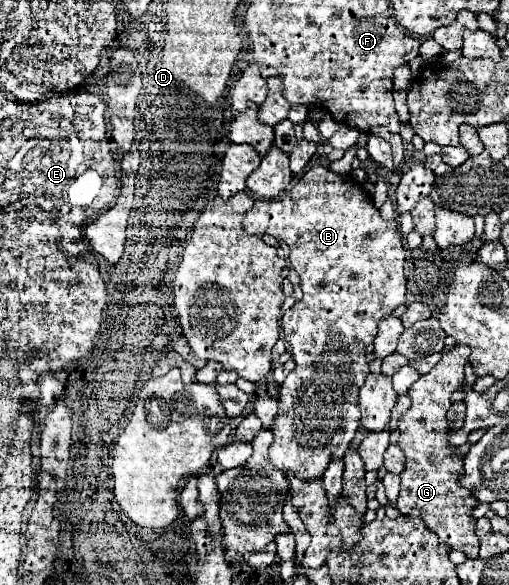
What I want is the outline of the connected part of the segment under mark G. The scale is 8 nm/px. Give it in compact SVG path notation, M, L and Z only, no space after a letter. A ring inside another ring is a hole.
M456 346L454 350L446 352L428 374L414 382L408 392L412 406L398 420L398 444L406 454L406 468L400 474L402 488L396 508L406 516L422 518L426 526L430 526L430 530L436 532L452 550L464 552L466 558L478 558L480 540L474 532L476 520L470 516L472 508L478 506L478 500L474 500L472 492L466 492L466 488L460 486L462 458L454 456L450 452L450 444L446 442L446 412L450 408L450 394L462 386L468 356L468 346Z

